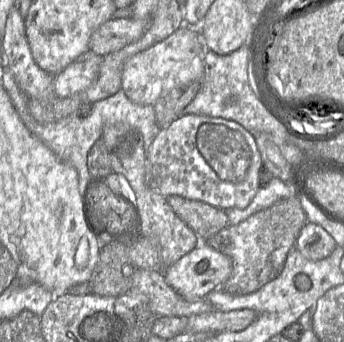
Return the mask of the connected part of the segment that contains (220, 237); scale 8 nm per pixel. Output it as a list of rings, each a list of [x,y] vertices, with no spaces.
[[[302,191],[294,194],[295,197],[279,200],[238,225],[227,226],[205,241],[232,262],[231,274],[220,289],[234,296],[246,295],[281,274],[288,252],[295,247],[302,228],[308,223],[300,202],[300,198],[307,199],[307,195]]]

